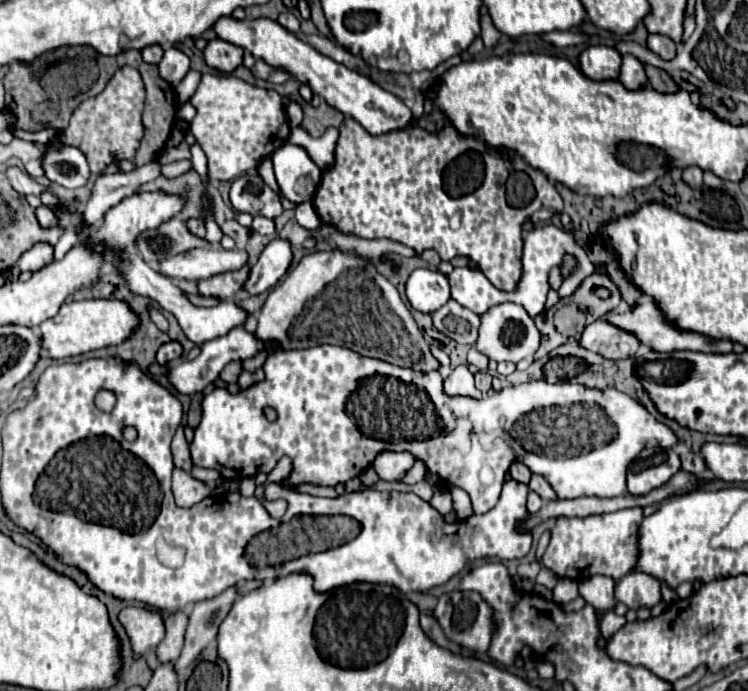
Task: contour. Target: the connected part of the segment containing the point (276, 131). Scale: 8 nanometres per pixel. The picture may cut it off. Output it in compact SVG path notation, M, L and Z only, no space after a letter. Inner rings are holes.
M202 75L198 91L190 99L196 107L196 117L190 123L192 135L208 157L210 179L230 181L240 173L256 169L260 159L274 153L288 141L290 127L286 113L282 111L282 97L276 91L252 87L232 75ZM284 121L284 125L282 125Z

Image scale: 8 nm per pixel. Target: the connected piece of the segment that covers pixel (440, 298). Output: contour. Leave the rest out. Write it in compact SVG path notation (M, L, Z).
M416 269L408 277L406 295L414 309L422 313L434 313L450 299L450 285L446 275L430 269Z

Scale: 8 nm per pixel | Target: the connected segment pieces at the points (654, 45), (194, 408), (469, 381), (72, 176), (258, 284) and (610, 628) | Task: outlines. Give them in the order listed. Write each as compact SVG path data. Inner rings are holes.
M650 35L648 37L648 49L654 51L658 57L670 61L676 57L678 53L678 47L674 41L670 41L668 37L662 37L662 35Z
M196 393L192 397L192 405L188 411L188 425L192 429L196 429L200 425L200 417L202 417L202 393Z
M466 365L456 367L444 381L444 389L448 395L468 395L474 399L480 399L482 393L474 385L474 375L468 371Z
M64 145L60 151L48 151L44 155L44 171L52 183L68 189L82 187L90 177L84 153L70 145Z
M276 237L270 241L264 251L260 253L258 261L252 265L250 277L244 285L244 289L250 295L258 295L278 283L278 279L288 271L292 263L292 249L286 239Z
M614 611L604 613L604 615L602 615L602 621L600 621L602 637L604 637L604 639L610 639L624 623L626 623L626 619L624 619L624 617L618 617Z

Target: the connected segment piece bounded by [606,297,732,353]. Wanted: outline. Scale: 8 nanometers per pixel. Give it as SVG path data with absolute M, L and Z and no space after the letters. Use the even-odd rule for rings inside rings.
M640 297L636 301L636 305L626 311L626 313L606 313L606 319L616 325L618 329L622 331L628 331L632 333L642 345L654 349L654 351L660 351L660 353L670 353L670 351L700 351L700 353L730 353L732 351L732 343L730 341L716 341L716 339L708 339L704 335L698 335L698 333L680 333L678 329L674 329L672 325L666 323L666 319L662 317L662 311L658 309L658 305L654 305L654 299L652 297Z

